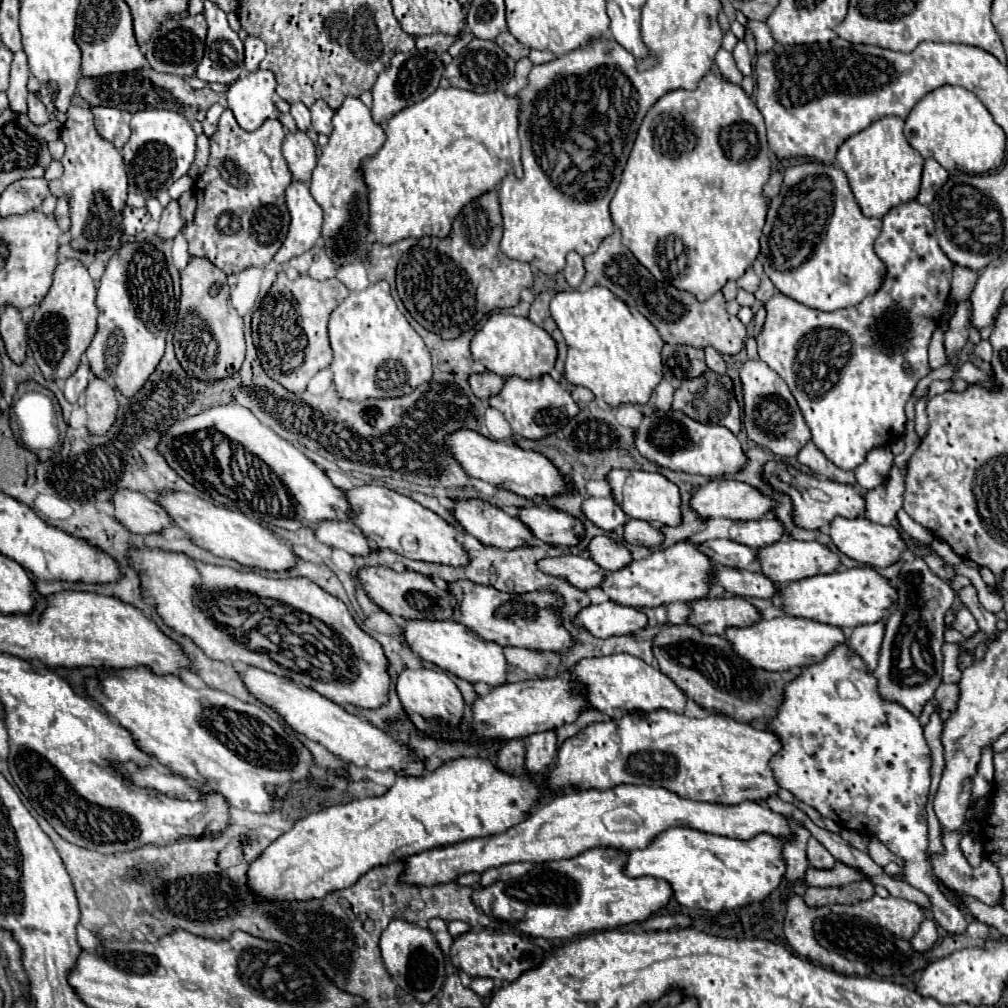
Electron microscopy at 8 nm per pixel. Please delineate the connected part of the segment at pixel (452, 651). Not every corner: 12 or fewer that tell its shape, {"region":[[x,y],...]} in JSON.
{"region":[[406,620],[422,660],[468,682],[506,682],[502,646],[454,620]]}

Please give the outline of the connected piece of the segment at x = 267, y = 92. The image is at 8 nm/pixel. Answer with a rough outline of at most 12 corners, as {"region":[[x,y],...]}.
{"region":[[270,70],[240,76],[228,88],[228,108],[252,132],[274,106]]}

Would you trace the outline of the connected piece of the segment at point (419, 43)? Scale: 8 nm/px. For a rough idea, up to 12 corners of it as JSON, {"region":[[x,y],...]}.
{"region":[[428,34],[416,38],[416,48],[444,54],[454,36]]}

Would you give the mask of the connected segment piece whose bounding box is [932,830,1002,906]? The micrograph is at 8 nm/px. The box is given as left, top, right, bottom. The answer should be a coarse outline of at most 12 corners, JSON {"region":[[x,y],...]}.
{"region":[[942,830],[932,854],[938,882],[960,896],[998,904],[1002,878],[984,858],[970,866],[960,834]]}

